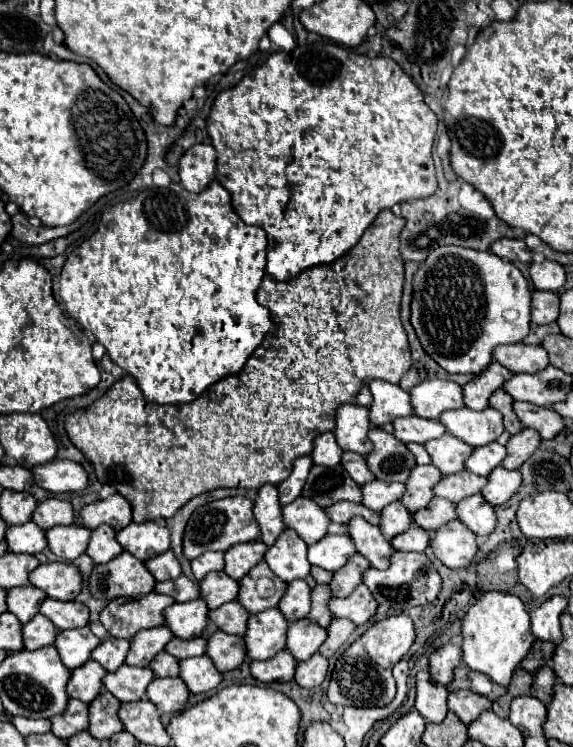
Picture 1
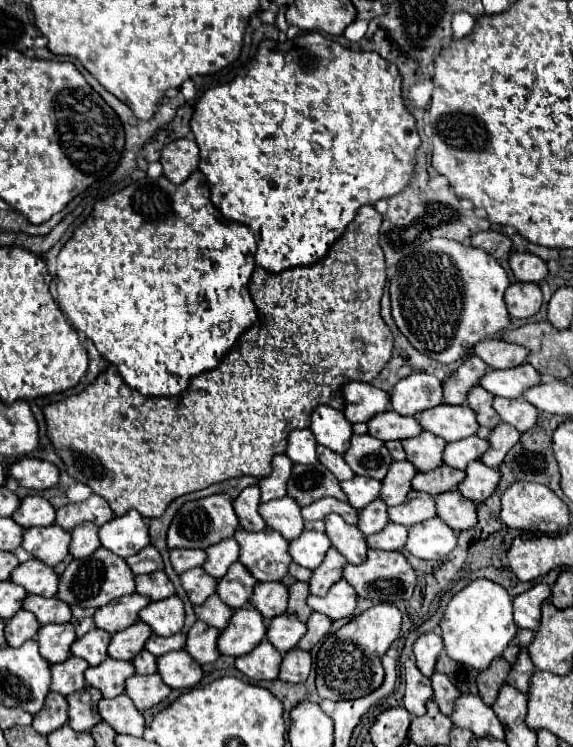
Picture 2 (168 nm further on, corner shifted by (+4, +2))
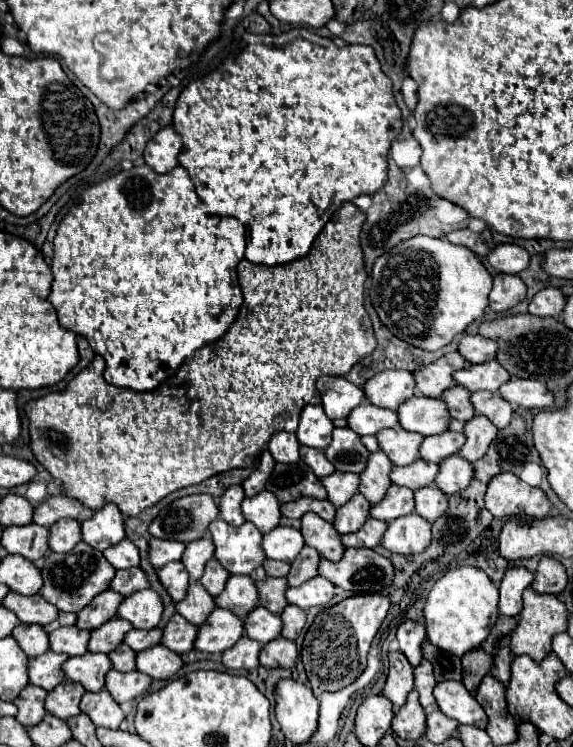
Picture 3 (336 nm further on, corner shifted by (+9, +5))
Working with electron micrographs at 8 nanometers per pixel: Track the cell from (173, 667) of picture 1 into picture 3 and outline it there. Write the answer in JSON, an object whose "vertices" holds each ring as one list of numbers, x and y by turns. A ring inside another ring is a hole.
{"vertices":[[120,645,116,647,114,651,108,653,110,661,112,661,112,669,118,669,118,671,134,671,134,659,136,659,136,653,128,647,128,645]]}

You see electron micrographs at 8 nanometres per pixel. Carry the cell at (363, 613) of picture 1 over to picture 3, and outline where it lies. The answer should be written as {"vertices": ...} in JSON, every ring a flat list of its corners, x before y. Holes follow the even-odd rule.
{"vertices":[[312,577,300,587,290,587,286,591,286,601,292,605,298,605,300,609,328,607,332,597,334,597,334,585,322,577]]}

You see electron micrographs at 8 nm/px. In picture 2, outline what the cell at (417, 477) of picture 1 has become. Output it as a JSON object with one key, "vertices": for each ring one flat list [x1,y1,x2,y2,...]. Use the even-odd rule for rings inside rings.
{"vertices":[[409,460,391,464,391,470,387,472,387,478,383,480,383,490,381,490,381,498,387,502,387,506,399,506,407,502,407,496,413,490,411,480,415,474,417,474,417,468]]}

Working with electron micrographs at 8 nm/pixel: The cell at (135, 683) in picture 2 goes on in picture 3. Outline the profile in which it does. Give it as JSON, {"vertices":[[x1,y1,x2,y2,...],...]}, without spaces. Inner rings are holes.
{"vertices":[[108,671,106,673,106,691,112,695,112,699,116,703,124,703,124,701,132,701,136,697,142,697,148,687,150,687,152,679,148,675,142,675,138,671,128,671,128,673,120,673,120,671]]}

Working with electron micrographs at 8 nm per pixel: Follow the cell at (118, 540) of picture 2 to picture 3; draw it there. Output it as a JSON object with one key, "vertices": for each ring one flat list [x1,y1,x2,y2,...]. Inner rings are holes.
{"vertices":[[106,503,102,509,96,509,90,519,80,523,82,541,98,551,104,551,104,547,110,547,126,537,122,519,124,517,118,507,114,503]]}

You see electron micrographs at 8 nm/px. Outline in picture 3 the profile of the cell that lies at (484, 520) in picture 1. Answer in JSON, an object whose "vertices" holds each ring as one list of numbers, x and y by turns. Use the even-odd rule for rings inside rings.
{"vertices":[[422,487,414,491,414,511,426,521,434,521,446,513,446,495,438,487]]}

